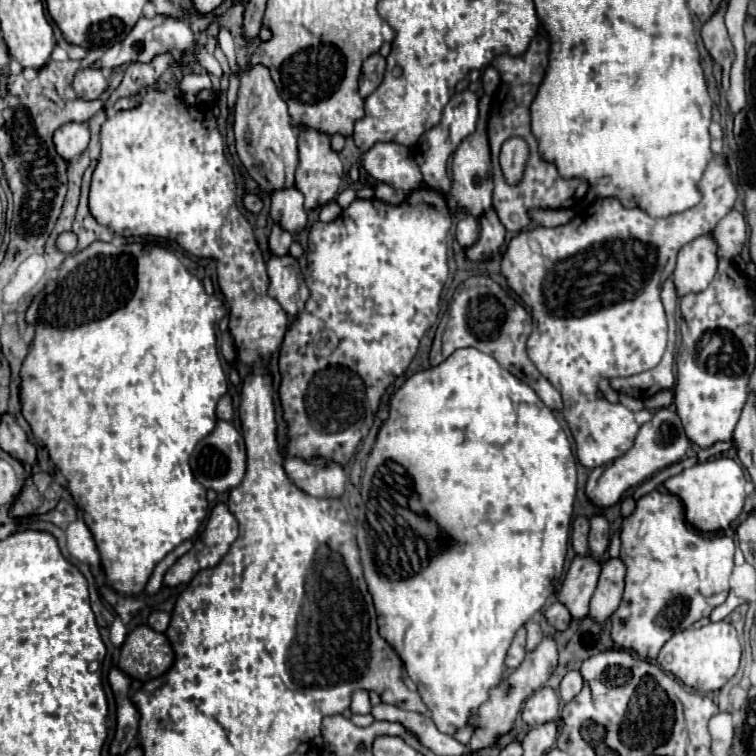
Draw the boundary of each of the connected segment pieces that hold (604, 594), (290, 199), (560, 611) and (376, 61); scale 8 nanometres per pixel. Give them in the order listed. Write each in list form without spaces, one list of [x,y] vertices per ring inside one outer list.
[[[608,559],[604,563],[588,613],[594,623],[604,623],[618,609],[624,591],[624,573],[626,569],[620,559]]]
[[[296,187],[274,189],[270,193],[270,197],[272,197],[270,215],[276,223],[280,223],[290,233],[304,229],[304,225],[306,225],[304,195]]]
[[[554,603],[554,605],[550,605],[550,607],[546,609],[546,619],[548,619],[548,623],[550,623],[554,629],[566,631],[566,629],[570,627],[572,615],[570,615],[570,611],[566,609],[566,605]]]
[[[380,53],[364,61],[360,73],[360,97],[368,97],[372,91],[376,91],[376,87],[382,83],[384,67],[386,67],[386,59]]]

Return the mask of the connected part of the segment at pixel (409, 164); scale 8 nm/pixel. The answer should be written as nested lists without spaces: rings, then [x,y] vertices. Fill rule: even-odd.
[[[376,143],[362,157],[362,167],[378,181],[410,193],[424,185],[422,173],[410,155],[410,149],[398,143]]]

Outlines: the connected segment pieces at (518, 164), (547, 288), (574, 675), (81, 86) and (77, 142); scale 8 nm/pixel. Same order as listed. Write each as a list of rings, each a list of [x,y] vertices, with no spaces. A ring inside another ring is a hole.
[[[512,137],[502,145],[500,167],[508,185],[518,185],[522,181],[528,157],[530,157],[528,143],[522,137]]]
[[[714,155],[702,177],[708,177],[708,187],[706,191],[702,189],[702,201],[692,209],[656,219],[640,207],[624,207],[616,197],[598,199],[576,221],[552,229],[536,227],[522,231],[508,243],[502,257],[502,273],[508,285],[532,309],[534,331],[528,339],[528,357],[560,391],[564,401],[562,413],[576,441],[576,457],[588,469],[622,457],[632,447],[638,429],[652,419],[652,413],[646,409],[630,411],[620,403],[598,397],[598,381],[602,377],[629,377],[660,363],[666,349],[666,315],[660,299],[662,283],[674,273],[680,247],[712,231],[738,199],[738,189],[730,179],[730,169],[722,155]]]
[[[568,671],[566,677],[560,683],[560,697],[562,697],[562,701],[568,703],[572,697],[576,697],[580,693],[582,685],[584,685],[584,679],[582,679],[580,671]]]
[[[94,67],[80,69],[74,75],[74,83],[72,83],[74,91],[82,99],[96,99],[96,97],[100,97],[108,89],[108,85],[110,85],[110,77],[102,69],[94,69]]]
[[[66,123],[62,125],[56,133],[54,133],[54,145],[56,151],[64,157],[64,159],[72,159],[74,155],[82,153],[88,147],[90,141],[90,129],[88,123]]]

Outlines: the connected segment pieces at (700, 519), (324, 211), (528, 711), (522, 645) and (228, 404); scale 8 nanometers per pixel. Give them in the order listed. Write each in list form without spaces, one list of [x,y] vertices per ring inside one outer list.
[[[728,457],[698,463],[664,481],[664,487],[672,495],[678,495],[682,499],[686,507],[686,519],[702,531],[720,531],[730,527],[730,523],[740,515],[744,507],[744,499],[746,499],[744,485],[746,485],[744,469],[734,459]]]
[[[331,201],[321,208],[319,214],[319,220],[328,223],[335,220],[342,212],[340,206],[336,203],[336,201]]]
[[[542,687],[524,703],[522,721],[528,723],[530,727],[536,727],[536,725],[556,719],[558,709],[560,709],[560,703],[558,703],[556,693],[550,687]]]
[[[524,627],[520,629],[520,633],[516,633],[512,645],[510,645],[510,651],[508,651],[508,657],[506,657],[506,665],[516,669],[526,657],[526,631]]]
[[[224,395],[224,397],[218,401],[216,415],[218,415],[218,419],[222,419],[222,421],[232,421],[234,407],[232,407],[232,399],[230,399],[230,395]]]

